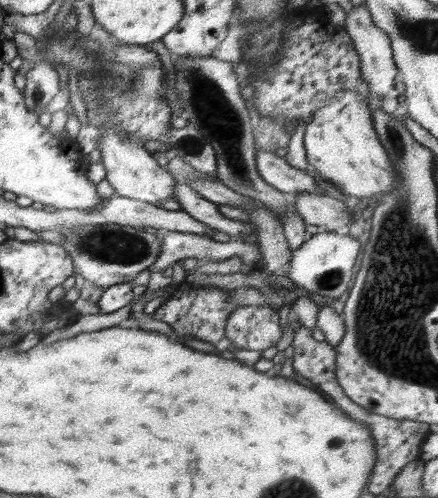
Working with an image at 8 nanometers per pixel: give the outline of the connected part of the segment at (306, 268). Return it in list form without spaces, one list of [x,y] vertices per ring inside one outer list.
[[[320,230],[306,239],[299,249],[292,250],[293,256],[289,262],[287,277],[295,285],[301,285],[309,292],[321,295],[327,301],[337,299],[349,287],[359,251],[361,251],[359,240],[353,239],[347,232]]]

